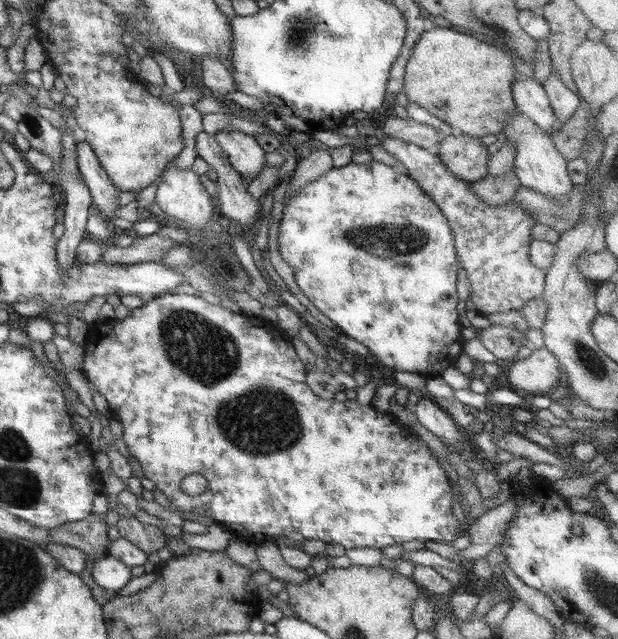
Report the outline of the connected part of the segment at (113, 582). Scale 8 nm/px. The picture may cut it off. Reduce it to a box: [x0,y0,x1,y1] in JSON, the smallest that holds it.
[92,555,133,592]

